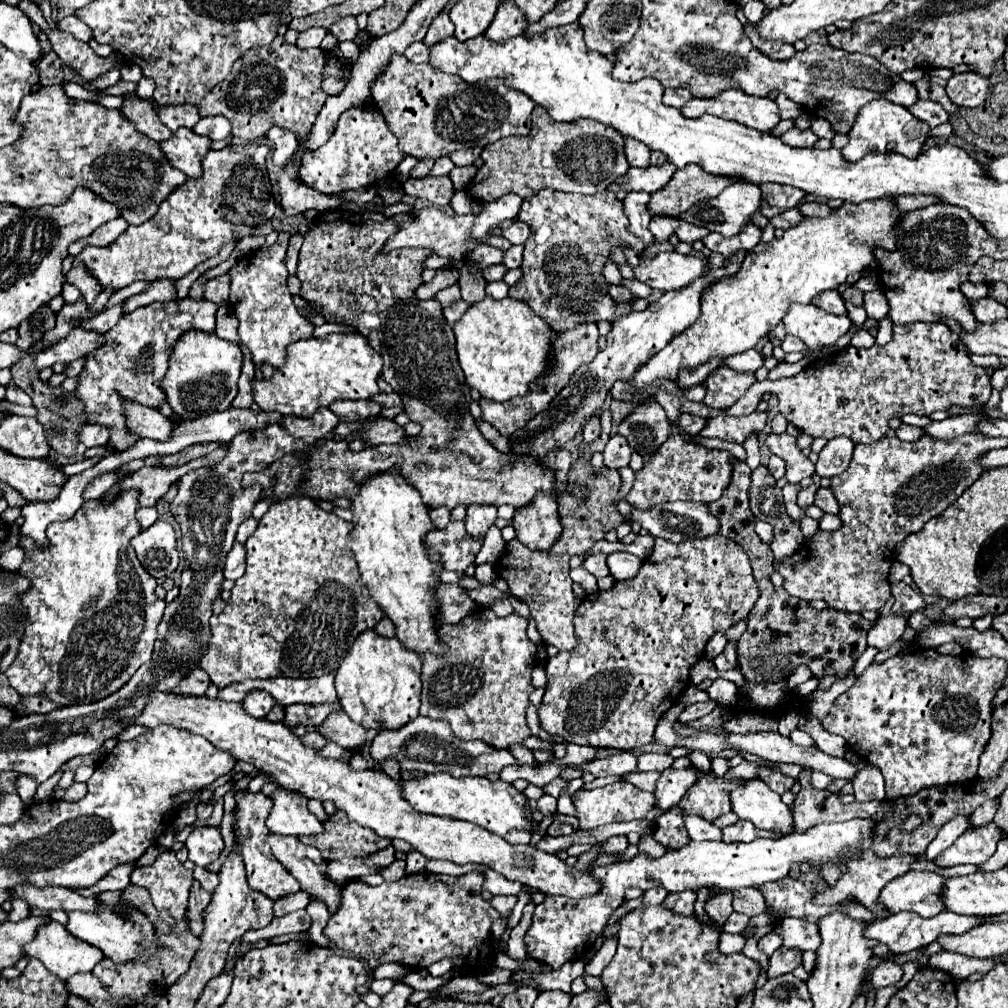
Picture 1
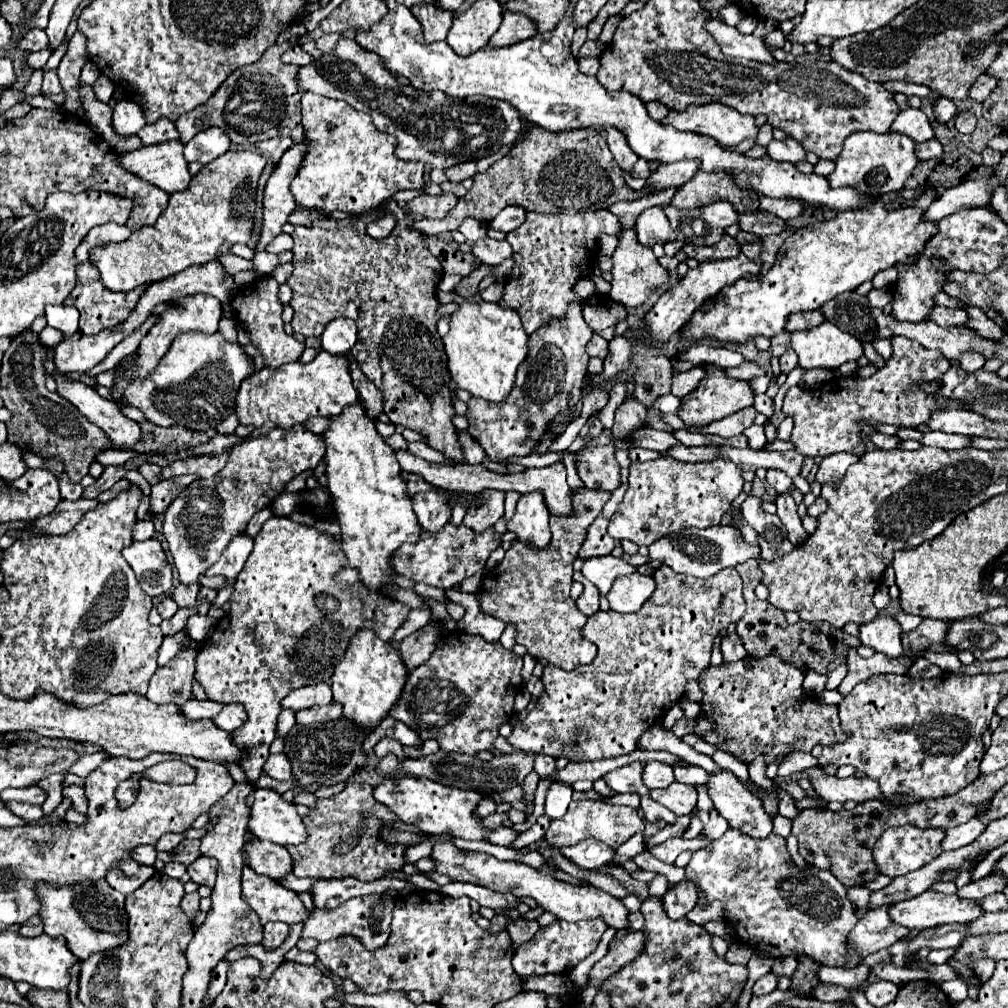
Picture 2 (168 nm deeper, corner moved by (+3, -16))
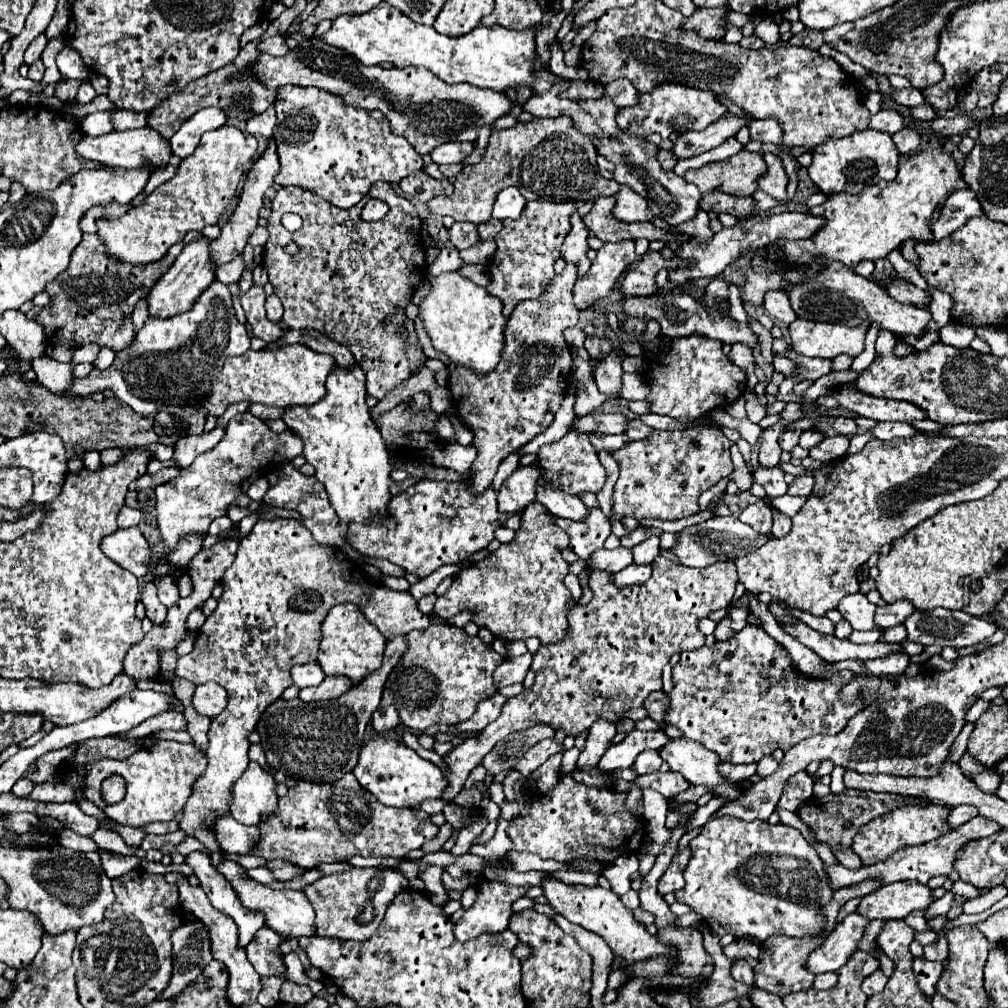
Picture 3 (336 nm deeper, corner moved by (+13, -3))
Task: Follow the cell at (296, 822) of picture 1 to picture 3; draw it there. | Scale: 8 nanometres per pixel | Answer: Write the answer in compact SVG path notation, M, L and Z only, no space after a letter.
M251 761L245 773L231 787L229 813L243 825L259 825L263 815L277 807L275 779L259 763Z

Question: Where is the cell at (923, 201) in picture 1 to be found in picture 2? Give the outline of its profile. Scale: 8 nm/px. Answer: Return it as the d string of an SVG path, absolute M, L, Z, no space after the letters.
M983 176L977 180L961 182L953 188L945 188L941 192L941 196L935 198L933 204L927 208L923 220L937 222L959 210L987 208L987 206L991 206L991 196L993 196L995 188L997 188L995 176Z

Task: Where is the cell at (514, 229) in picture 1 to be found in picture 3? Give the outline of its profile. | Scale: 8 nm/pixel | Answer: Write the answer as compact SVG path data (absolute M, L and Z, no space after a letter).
M453 223L453 227L449 229L449 241L459 251L467 249L479 241L477 227L473 223Z

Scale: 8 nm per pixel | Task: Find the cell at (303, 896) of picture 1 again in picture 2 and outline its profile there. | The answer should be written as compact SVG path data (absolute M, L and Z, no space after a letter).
M269 922L265 924L265 936L263 936L263 946L265 948L277 948L285 942L289 934L289 924L285 922Z

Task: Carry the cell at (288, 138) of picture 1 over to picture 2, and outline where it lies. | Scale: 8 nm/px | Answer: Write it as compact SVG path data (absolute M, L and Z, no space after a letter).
M269 138L269 140L263 140L261 144L257 144L257 148L261 154L271 158L273 164L277 164L281 160L281 156L289 150L291 144L293 142L289 138Z

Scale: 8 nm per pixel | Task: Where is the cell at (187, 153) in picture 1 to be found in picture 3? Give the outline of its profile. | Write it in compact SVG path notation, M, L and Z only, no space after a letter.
M149 127L143 129L127 129L127 131L111 131L107 135L91 137L83 135L77 143L77 153L85 159L97 161L101 165L111 167L123 167L123 169L137 169L137 167L165 167L171 157L169 141L165 141L157 131L151 131Z

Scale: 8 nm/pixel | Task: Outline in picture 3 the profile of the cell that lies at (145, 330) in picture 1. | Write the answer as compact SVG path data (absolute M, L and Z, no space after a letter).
M203 237L199 241L191 241L189 245L183 247L181 255L175 259L175 263L171 265L171 269L155 283L155 287L151 289L151 295L147 295L147 303L149 303L149 315L159 317L159 319L167 319L171 315L189 311L191 305L195 303L197 295L201 295L211 281L215 281L215 263L209 257L209 243L211 239Z

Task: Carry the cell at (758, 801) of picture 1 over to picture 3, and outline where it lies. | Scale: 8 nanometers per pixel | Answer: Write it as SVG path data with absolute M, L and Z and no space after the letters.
M685 737L669 739L669 743L659 749L659 755L669 763L671 771L681 773L693 785L711 787L713 795L721 795L725 801L737 799L741 795L737 783L727 783L717 773L719 757L713 751L707 751L701 743Z

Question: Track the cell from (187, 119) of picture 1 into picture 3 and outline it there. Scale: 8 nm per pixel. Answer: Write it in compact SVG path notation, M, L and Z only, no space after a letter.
M117 109L115 115L111 117L113 129L133 129L133 127L143 127L147 123L147 113L133 113L127 109Z

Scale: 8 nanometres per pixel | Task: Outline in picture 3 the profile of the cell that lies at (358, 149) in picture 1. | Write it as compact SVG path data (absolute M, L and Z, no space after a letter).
M281 87L275 99L277 125L273 131L273 141L277 145L277 155L281 169L275 175L277 185L295 185L307 189L335 207L349 209L357 205L375 181L399 183L403 177L419 171L423 167L421 155L407 143L405 137L393 135L387 119L381 111L367 111L347 105L339 95L317 87Z

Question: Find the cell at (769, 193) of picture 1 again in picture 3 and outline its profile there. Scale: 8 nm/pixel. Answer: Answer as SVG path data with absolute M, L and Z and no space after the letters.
M763 153L763 159L767 163L767 175L759 179L759 189L769 193L771 197L783 201L785 199L785 187L787 187L787 175L783 169L783 161L775 153Z

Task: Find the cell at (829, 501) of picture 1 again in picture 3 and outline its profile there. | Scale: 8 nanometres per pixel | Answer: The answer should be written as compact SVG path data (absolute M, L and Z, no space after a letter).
M803 473L799 477L795 477L795 481L789 485L789 495L801 495L801 497L807 497L811 495L811 489L813 489L813 475L811 473Z

